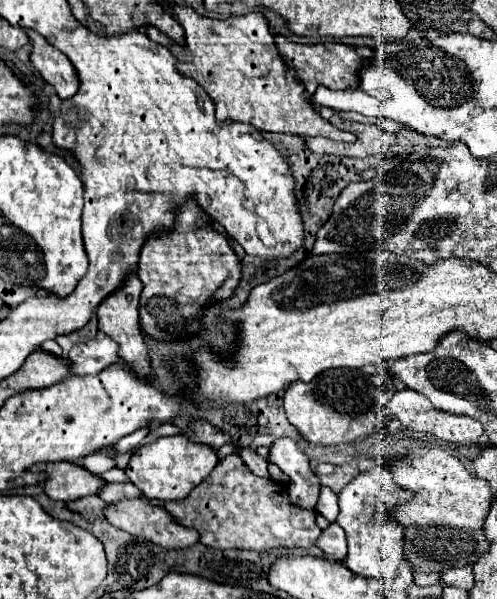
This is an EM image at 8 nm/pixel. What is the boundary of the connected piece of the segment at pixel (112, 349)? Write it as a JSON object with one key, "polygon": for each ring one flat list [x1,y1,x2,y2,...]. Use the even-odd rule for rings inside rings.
{"polygon":[[108,336,76,344,70,350,68,360,70,360,70,374,74,376,98,374,118,360,118,344,114,344]]}

